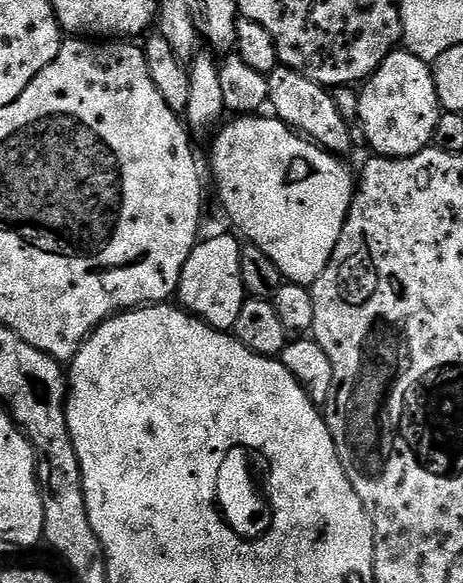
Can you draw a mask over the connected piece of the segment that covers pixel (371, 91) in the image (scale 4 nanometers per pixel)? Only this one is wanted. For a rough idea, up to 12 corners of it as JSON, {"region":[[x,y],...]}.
{"region":[[404,47],[359,89],[378,157],[430,148],[442,112],[430,62]]}

